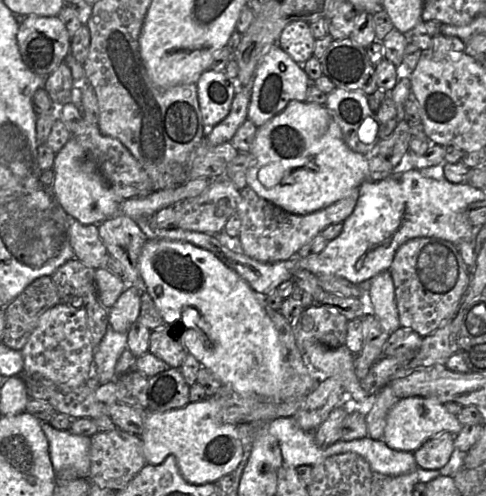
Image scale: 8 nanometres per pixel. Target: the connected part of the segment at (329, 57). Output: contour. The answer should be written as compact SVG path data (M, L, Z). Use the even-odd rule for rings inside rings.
M350 37L333 40L319 59L323 75L338 88L372 95L378 88L375 66L370 62L366 48Z

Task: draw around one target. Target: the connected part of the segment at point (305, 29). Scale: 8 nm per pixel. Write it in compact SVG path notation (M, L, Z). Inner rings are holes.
M292 21L281 32L279 46L295 62L303 65L313 56L315 41L309 23Z

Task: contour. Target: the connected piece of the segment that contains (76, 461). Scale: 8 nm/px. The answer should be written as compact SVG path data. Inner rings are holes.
M41 422L41 429L48 441L55 478L61 471L71 469L77 478L89 480L90 437L57 430L49 422Z

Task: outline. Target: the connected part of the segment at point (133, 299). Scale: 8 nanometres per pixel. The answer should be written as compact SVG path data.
M127 285L116 303L108 310L108 324L115 332L128 333L140 313L141 292Z

